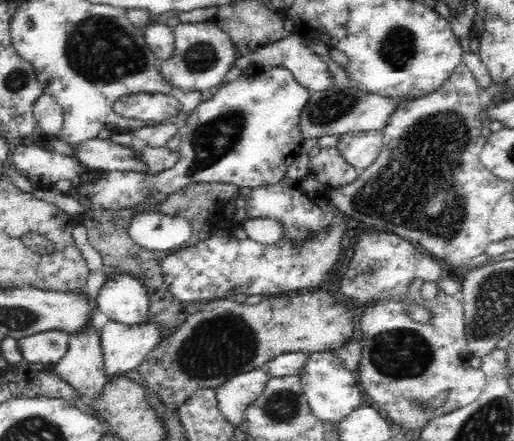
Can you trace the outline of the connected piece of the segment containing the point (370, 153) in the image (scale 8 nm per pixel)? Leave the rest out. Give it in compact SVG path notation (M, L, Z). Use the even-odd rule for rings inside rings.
M370 130L367 132L348 132L342 134L338 148L348 163L357 170L364 171L381 152L383 132Z

